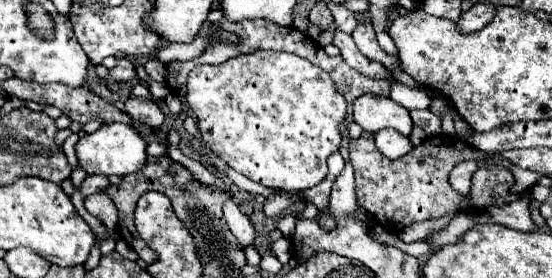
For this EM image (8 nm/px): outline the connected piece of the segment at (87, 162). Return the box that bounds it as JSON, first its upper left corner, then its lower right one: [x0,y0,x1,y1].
[75,122,147,176]

